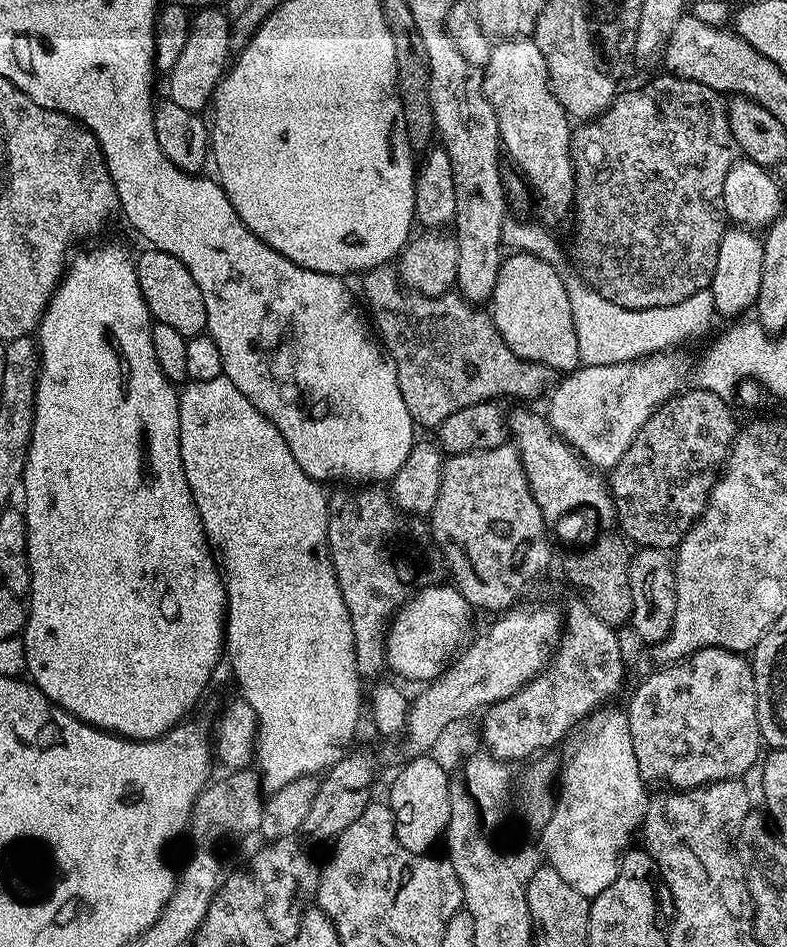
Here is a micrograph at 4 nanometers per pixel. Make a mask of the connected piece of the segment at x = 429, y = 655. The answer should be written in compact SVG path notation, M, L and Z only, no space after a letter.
M427 585L409 599L393 617L385 637L385 663L390 672L400 677L426 684L439 679L441 673L459 650L470 645L474 609L455 585Z

